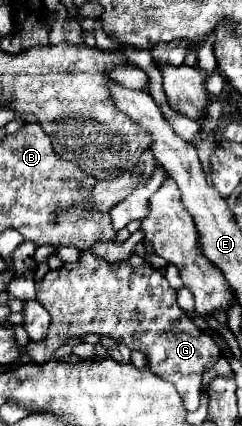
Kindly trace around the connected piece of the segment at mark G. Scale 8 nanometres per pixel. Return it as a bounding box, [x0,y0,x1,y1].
[24,251,220,409]

